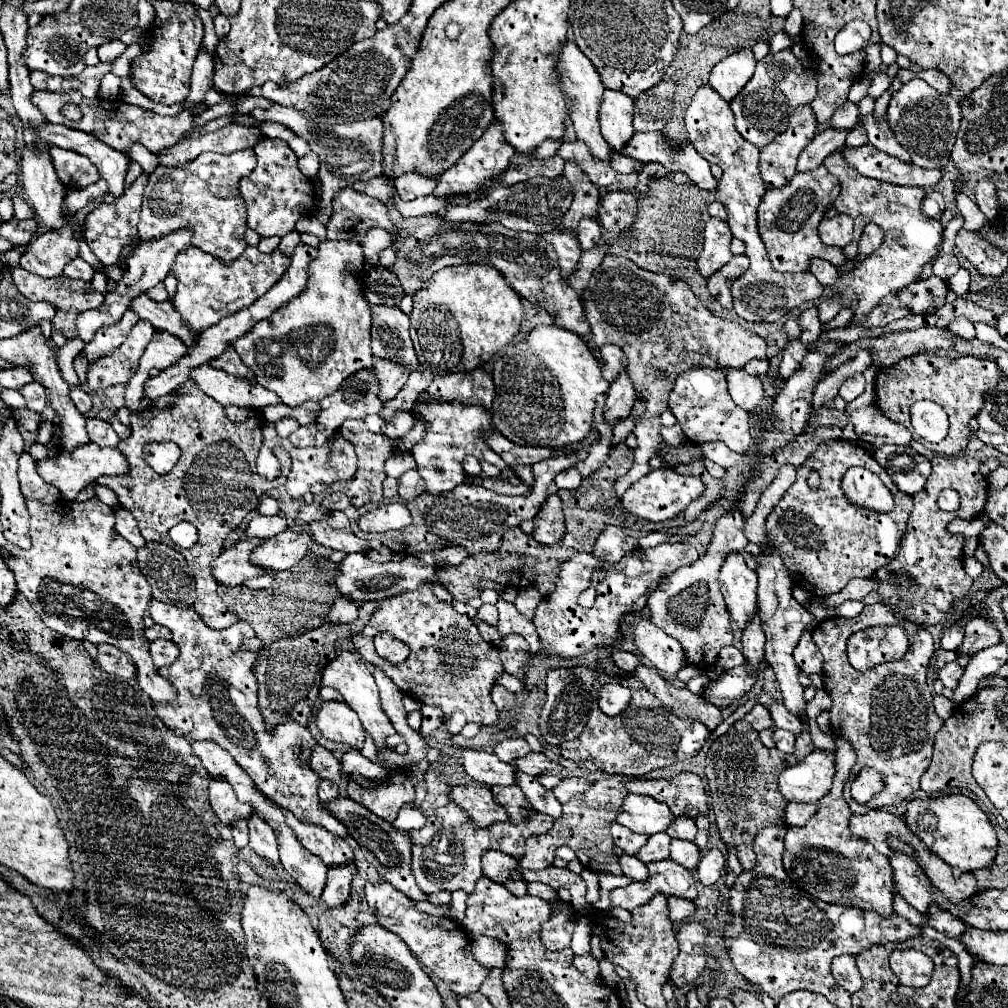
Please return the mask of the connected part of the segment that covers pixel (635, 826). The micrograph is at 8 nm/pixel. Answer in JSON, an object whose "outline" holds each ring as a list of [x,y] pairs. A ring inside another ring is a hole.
{"outline":[[[628,795],[616,813],[616,821],[626,825],[634,833],[654,835],[666,831],[668,823],[674,821],[666,803],[652,799],[650,795]]]}

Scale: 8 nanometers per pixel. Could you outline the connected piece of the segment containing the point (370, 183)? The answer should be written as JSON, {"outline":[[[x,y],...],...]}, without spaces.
{"outline":[[[374,177],[374,179],[368,179],[368,181],[356,181],[352,187],[360,193],[366,193],[366,195],[382,201],[382,203],[392,193],[392,187],[388,185],[388,179],[384,179],[384,177]]]}

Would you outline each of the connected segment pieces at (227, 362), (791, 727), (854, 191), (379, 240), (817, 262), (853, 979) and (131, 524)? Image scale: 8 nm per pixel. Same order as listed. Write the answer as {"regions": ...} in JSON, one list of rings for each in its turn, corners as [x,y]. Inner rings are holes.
{"regions":[[[[228,347],[220,357],[212,359],[210,365],[216,367],[216,369],[222,369],[226,373],[240,375],[240,379],[252,379],[252,383],[256,383],[256,377],[252,375],[252,371],[248,371],[248,365],[242,363],[240,355],[236,355],[236,351],[232,347]]],[[[774,703],[774,705],[770,705],[768,711],[770,711],[770,715],[772,715],[776,727],[786,729],[786,731],[794,733],[796,737],[802,735],[802,731],[804,731],[804,723],[802,723],[796,715],[792,715],[782,703]]],[[[834,151],[824,159],[824,167],[840,179],[840,195],[834,201],[834,207],[852,217],[854,221],[854,237],[844,247],[844,255],[848,259],[854,259],[858,255],[858,239],[862,235],[864,225],[876,223],[884,229],[884,243],[868,255],[866,259],[858,261],[852,277],[854,277],[854,293],[858,299],[856,313],[850,321],[850,325],[860,325],[860,319],[866,317],[886,295],[902,291],[906,285],[914,283],[920,279],[920,271],[924,271],[924,265],[930,263],[938,255],[938,247],[942,243],[942,231],[944,225],[938,219],[924,217],[920,213],[920,203],[924,199],[924,189],[922,187],[902,187],[902,185],[892,185],[884,183],[878,179],[868,179],[860,175],[856,169],[852,169],[844,157],[842,151]]],[[[370,227],[370,231],[366,231],[364,239],[362,239],[362,249],[364,249],[364,257],[370,261],[370,263],[378,263],[378,255],[382,249],[390,247],[392,245],[392,239],[390,235],[384,231],[384,229],[376,229],[376,227]]],[[[812,259],[812,263],[810,263],[810,273],[812,273],[824,287],[834,285],[836,279],[838,279],[836,267],[832,267],[828,261],[822,261],[822,259]]],[[[840,955],[832,961],[832,975],[836,977],[836,981],[848,991],[854,993],[862,987],[862,979],[860,979],[860,971],[856,967],[856,957],[854,955]]],[[[118,507],[114,513],[116,513],[116,531],[122,537],[126,537],[134,547],[142,547],[146,541],[140,535],[140,529],[136,525],[134,515],[130,511],[124,511],[124,507]]]]}

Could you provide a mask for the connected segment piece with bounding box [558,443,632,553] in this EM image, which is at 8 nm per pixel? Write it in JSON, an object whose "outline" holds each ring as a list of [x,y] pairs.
{"outline":[[[616,443],[610,447],[608,459],[604,461],[604,465],[600,469],[596,469],[592,475],[582,479],[582,485],[578,489],[572,491],[558,491],[560,499],[562,499],[562,509],[566,513],[566,537],[558,543],[560,551],[586,551],[592,553],[592,547],[598,539],[598,535],[602,533],[604,525],[618,525],[618,517],[628,519],[630,513],[624,511],[622,503],[618,497],[614,497],[614,481],[616,477],[624,475],[628,471],[628,467],[632,467],[632,449],[626,443]]]}

